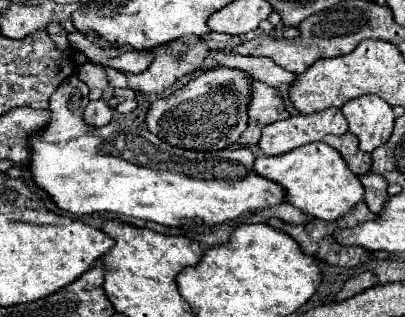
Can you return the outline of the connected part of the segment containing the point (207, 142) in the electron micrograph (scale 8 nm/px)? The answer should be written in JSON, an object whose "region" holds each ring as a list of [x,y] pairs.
{"region":[[[214,68],[196,78],[186,86],[150,104],[146,114],[146,128],[162,138],[164,142],[184,150],[224,150],[238,142],[248,126],[248,100],[250,100],[250,76],[234,68]]]}

